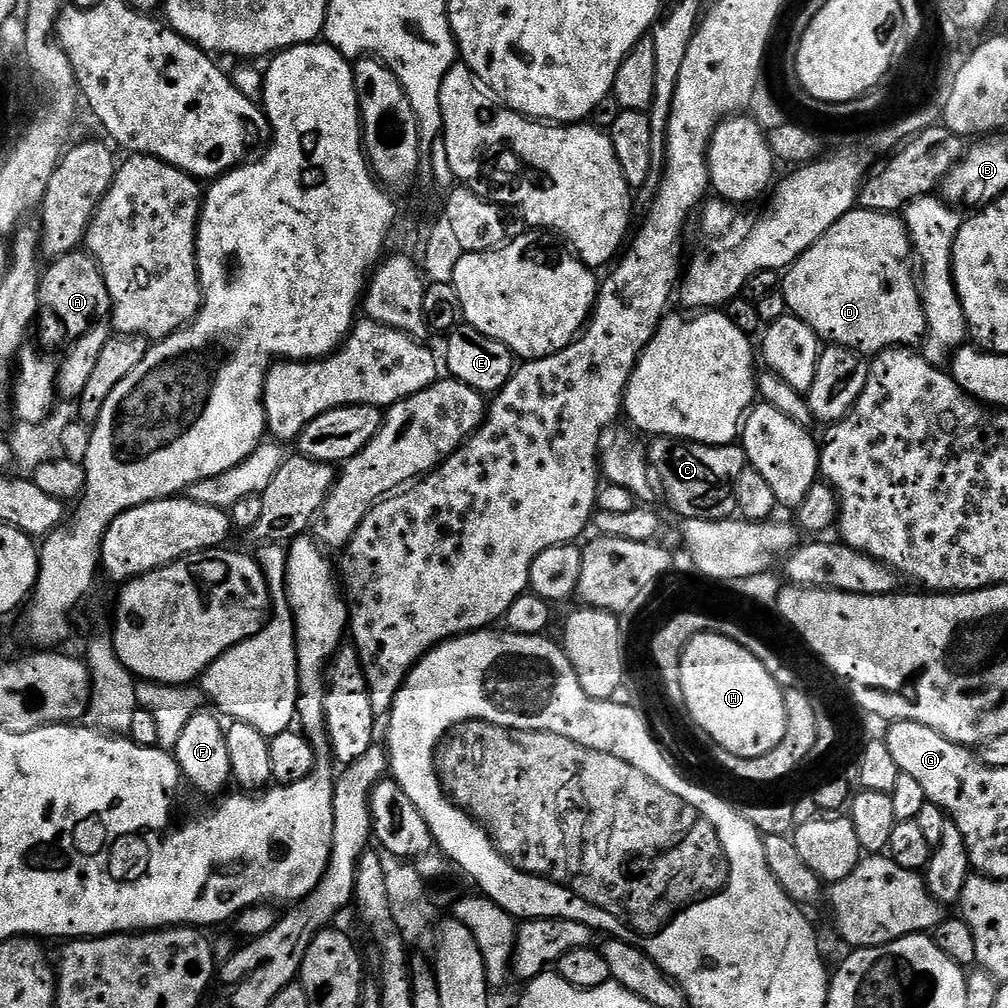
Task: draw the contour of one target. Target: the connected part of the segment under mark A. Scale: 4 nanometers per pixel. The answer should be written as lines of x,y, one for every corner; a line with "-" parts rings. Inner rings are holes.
77,250
62,258
51,261
43,269
40,277
40,311
34,321
34,336
40,339
39,347
67,349
72,341
77,340
90,326
101,323
111,313
112,303
106,290
106,282
100,273
100,264
87,251

